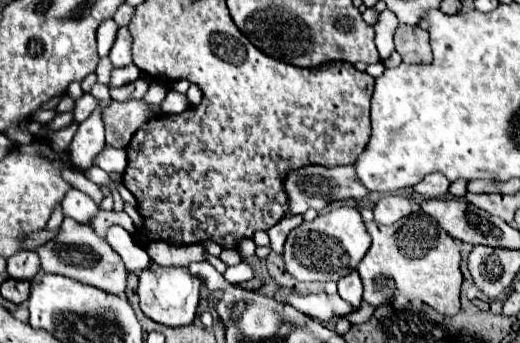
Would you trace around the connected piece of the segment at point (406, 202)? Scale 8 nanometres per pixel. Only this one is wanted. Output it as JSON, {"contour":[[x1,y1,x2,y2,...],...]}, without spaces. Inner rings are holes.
{"contour":[[384,195,374,205,374,221,382,225,392,225,394,221,412,213,412,201,404,195]]}

